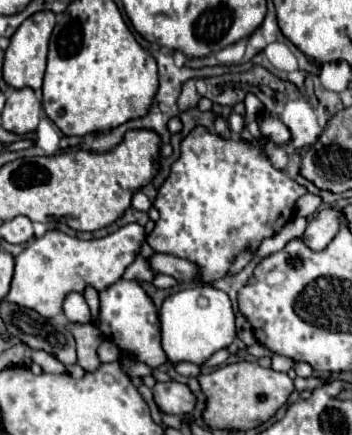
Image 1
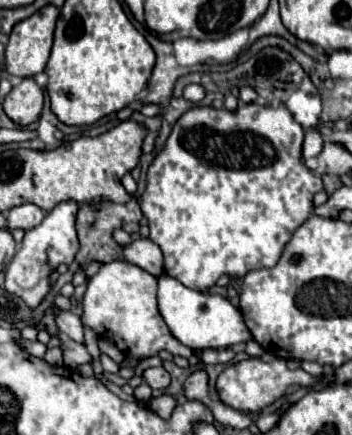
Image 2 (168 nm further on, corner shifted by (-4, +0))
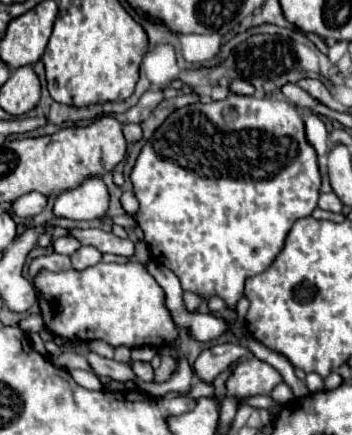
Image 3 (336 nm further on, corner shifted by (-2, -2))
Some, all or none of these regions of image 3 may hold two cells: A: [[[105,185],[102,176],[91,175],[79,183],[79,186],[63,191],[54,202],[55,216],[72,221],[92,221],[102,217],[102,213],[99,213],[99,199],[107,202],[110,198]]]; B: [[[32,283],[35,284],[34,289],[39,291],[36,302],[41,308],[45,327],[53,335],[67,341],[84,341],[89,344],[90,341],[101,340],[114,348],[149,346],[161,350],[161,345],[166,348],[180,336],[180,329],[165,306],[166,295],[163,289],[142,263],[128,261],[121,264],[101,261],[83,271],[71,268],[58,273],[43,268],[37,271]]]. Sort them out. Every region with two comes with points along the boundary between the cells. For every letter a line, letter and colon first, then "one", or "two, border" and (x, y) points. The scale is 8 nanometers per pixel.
A: one
B: one

